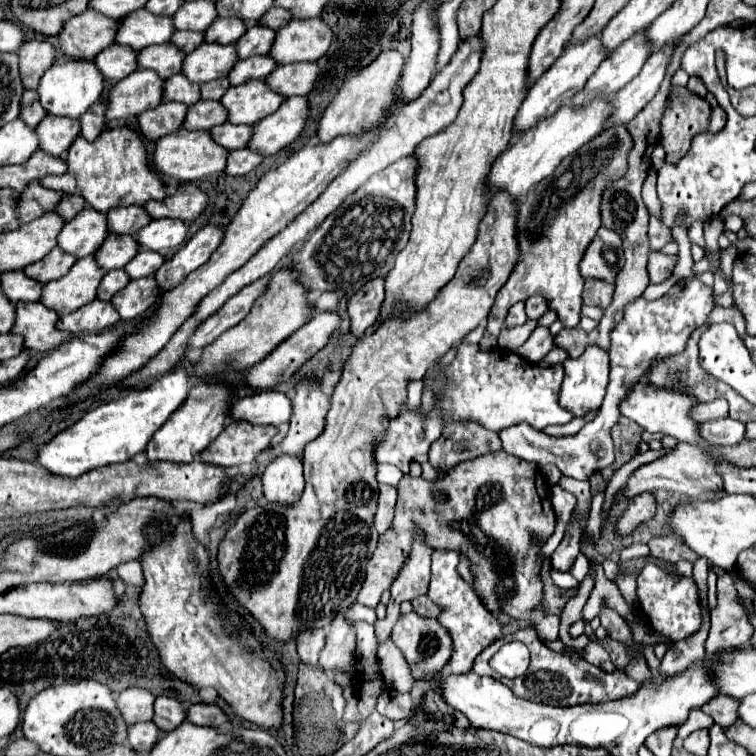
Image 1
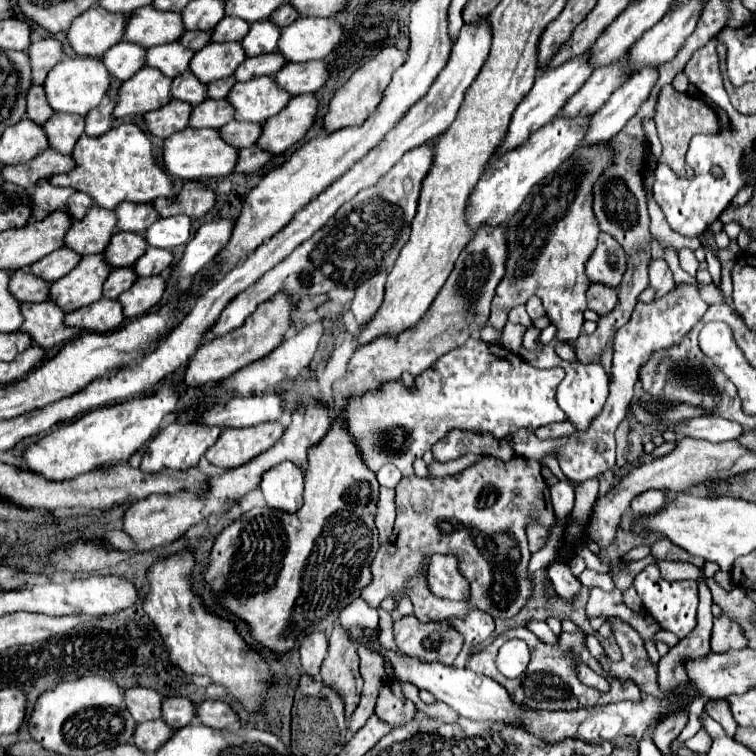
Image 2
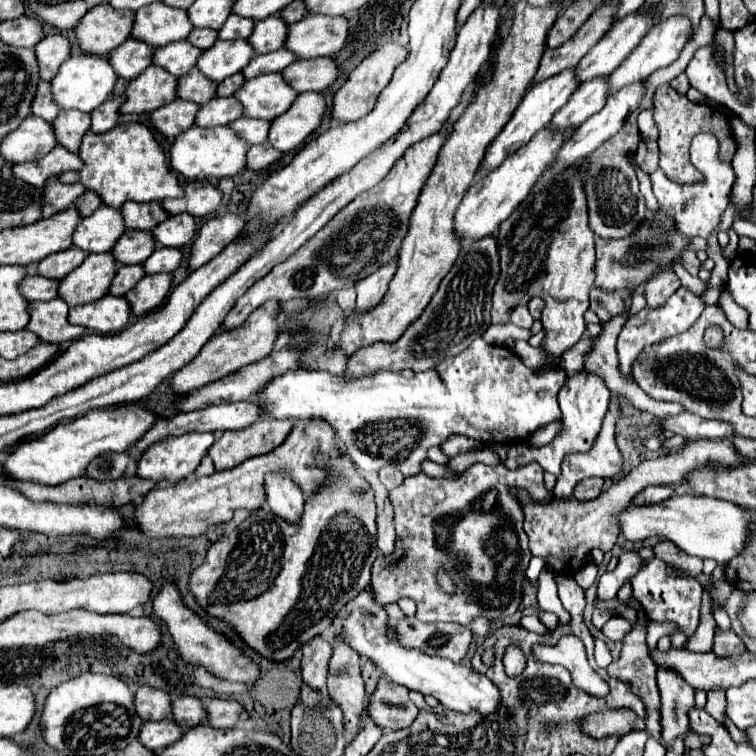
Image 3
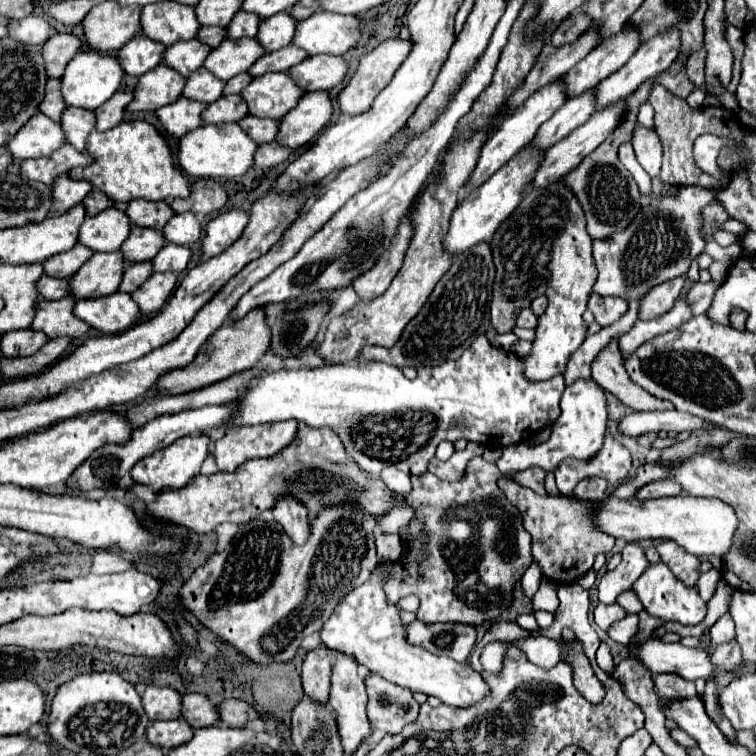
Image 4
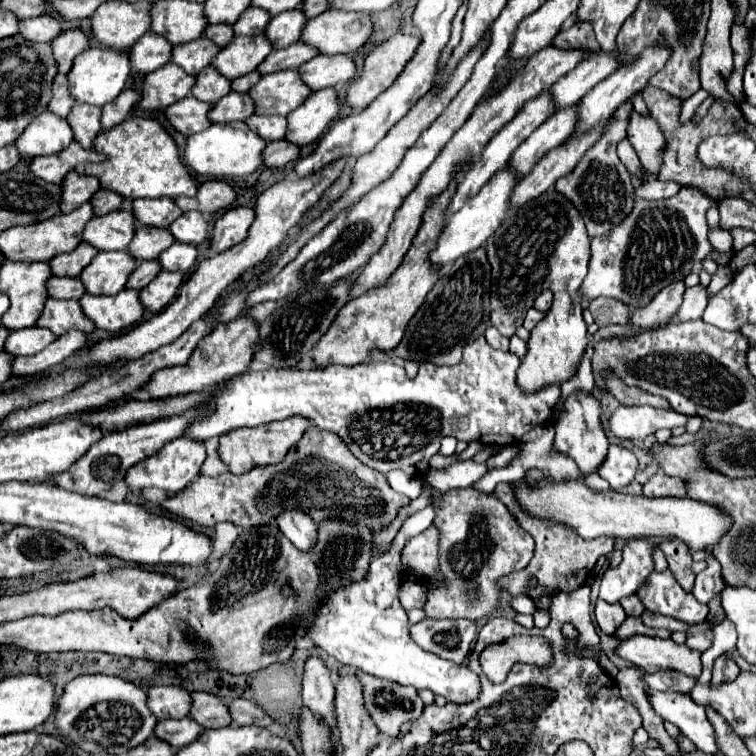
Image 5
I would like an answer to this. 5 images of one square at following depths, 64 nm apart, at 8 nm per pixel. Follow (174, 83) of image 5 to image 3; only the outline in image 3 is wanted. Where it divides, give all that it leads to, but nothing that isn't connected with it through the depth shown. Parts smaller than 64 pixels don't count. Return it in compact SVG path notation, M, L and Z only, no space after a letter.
M150 66L126 88L126 102L122 114L144 114L170 104L176 98L178 78L162 66Z

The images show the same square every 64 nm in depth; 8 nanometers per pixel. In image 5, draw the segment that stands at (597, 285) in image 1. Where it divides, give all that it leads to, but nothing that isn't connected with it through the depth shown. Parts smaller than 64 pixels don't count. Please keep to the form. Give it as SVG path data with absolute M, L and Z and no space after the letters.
M596 298L596 302L590 302L590 312L594 316L594 322L600 328L618 324L626 326L630 320L630 308L624 306L622 302L616 302L614 298Z

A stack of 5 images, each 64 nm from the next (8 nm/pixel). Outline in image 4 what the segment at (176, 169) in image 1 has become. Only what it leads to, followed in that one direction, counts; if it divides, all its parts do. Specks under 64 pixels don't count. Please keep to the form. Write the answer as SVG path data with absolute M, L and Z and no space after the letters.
M218 124L218 126L202 126L200 130L188 132L180 138L178 148L178 166L190 174L200 178L236 178L244 176L254 164L254 152L258 144L240 128L240 124Z

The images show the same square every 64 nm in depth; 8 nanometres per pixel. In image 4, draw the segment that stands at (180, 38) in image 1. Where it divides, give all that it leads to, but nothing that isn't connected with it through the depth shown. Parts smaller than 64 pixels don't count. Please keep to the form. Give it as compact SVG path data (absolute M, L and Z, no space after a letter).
M202 26L196 38L200 42L216 48L216 46L222 44L222 40L226 40L226 28L220 28L220 26Z

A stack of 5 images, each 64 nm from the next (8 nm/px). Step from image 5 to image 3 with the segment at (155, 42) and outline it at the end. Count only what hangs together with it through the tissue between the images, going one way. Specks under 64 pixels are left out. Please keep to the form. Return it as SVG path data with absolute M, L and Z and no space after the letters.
M128 38L110 54L110 62L118 72L118 76L132 80L152 64L152 56L154 56L154 46Z

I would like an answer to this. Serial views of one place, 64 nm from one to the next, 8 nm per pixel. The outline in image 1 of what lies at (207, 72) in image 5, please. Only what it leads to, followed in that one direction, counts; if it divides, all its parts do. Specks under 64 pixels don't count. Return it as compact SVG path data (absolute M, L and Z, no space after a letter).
M176 74L166 80L164 100L184 102L186 106L192 106L200 100L200 86L196 82L190 82L184 74Z

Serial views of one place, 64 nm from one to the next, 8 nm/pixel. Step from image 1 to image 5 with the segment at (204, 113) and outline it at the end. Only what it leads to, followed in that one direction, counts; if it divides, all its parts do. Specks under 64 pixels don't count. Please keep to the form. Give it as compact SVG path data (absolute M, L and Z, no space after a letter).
M230 92L224 96L218 104L214 104L210 118L212 122L234 122L234 120L246 120L254 114L256 106L254 100L248 98L248 94Z

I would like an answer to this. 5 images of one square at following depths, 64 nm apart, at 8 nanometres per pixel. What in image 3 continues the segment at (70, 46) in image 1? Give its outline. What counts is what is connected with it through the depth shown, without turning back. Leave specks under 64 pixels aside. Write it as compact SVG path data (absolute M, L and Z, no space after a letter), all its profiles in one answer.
M100 4L88 10L76 28L76 38L86 54L108 56L116 46L128 40L134 26L132 10L114 10L110 4Z

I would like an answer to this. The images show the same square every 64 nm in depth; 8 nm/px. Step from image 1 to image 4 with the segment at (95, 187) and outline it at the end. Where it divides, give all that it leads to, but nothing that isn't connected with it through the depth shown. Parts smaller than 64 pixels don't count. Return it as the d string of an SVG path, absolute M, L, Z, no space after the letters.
M130 120L120 122L106 132L94 130L88 136L88 154L94 156L94 162L82 168L82 178L104 190L114 202L130 202L142 196L166 196L142 200L174 200L190 196L190 182L186 174L176 168L168 140L148 122Z

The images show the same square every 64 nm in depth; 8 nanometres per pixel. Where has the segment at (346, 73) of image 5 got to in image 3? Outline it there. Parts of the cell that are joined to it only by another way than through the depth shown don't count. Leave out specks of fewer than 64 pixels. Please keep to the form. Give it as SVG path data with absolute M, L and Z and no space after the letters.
M330 56L298 60L282 72L296 92L322 92L338 78L338 64Z

